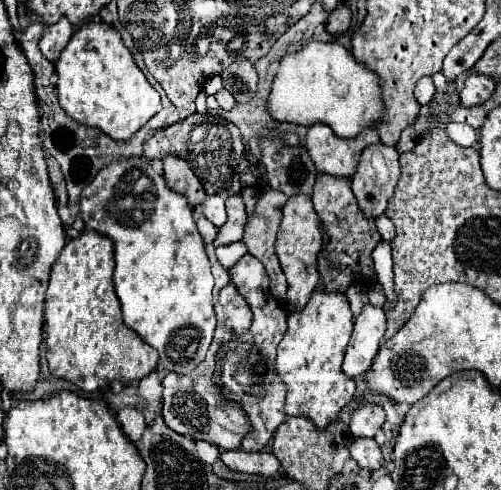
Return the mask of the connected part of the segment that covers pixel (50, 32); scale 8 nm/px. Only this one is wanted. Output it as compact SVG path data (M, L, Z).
M61 17L61 21L57 21L55 25L47 25L43 31L43 37L39 41L39 49L41 53L49 59L49 61L57 61L59 53L63 51L65 43L71 39L73 35L73 25L69 23L67 17Z

